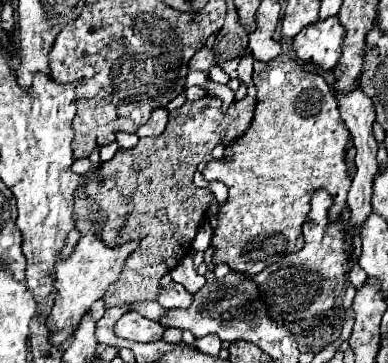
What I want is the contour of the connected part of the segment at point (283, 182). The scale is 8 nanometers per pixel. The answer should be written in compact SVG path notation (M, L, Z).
M283 53L269 63L255 61L253 83L257 87L257 107L249 129L239 135L235 143L225 147L223 159L211 159L203 169L203 177L207 181L221 181L229 191L227 201L219 207L217 227L213 229L213 263L225 263L247 277L261 273L267 265L283 259L283 255L303 247L301 225L309 213L313 191L325 189L331 193L334 203L329 209L329 219L335 221L341 216L351 185L345 163L345 151L351 135L339 117L339 105L327 81L321 75L305 71L295 63L295 59Z

